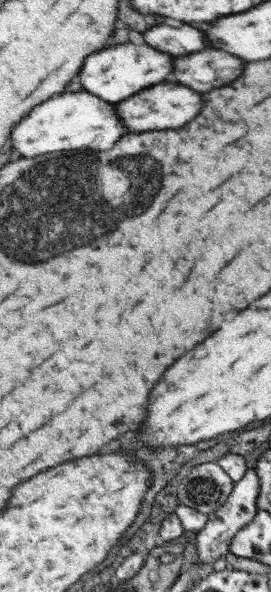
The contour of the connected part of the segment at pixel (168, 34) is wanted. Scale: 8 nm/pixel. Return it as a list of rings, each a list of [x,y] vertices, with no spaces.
[[[159,25],[145,33],[145,44],[156,47],[169,55],[189,55],[195,51],[203,51],[207,47],[205,33],[197,27],[171,27]]]

